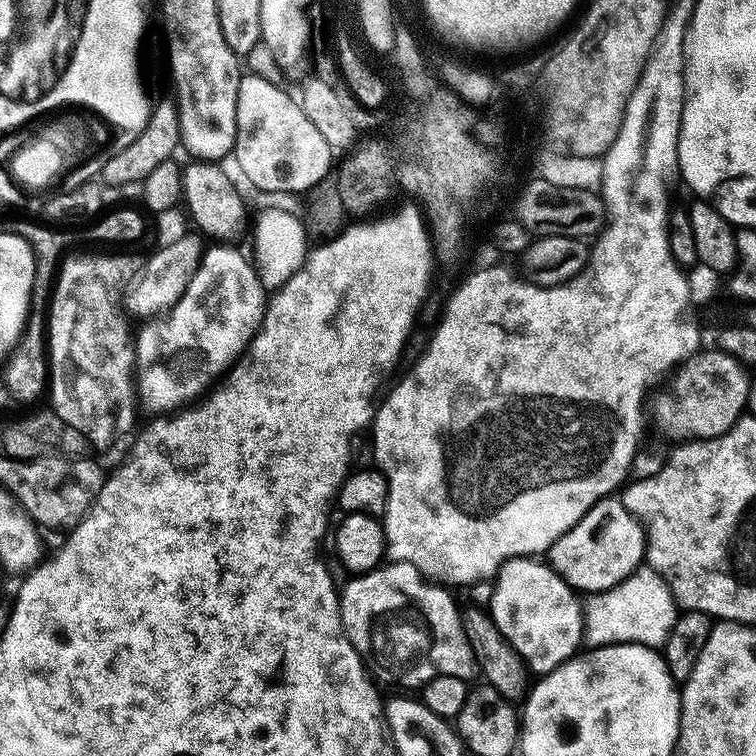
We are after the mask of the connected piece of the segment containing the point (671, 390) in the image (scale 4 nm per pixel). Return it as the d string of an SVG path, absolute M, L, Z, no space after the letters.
M701 350L689 356L667 377L668 385L656 397L651 397L651 423L652 420L656 423L657 430L666 439L676 440L672 442L721 436L734 427L747 409L744 407L748 404L748 376L744 372L747 372L745 365L719 350Z

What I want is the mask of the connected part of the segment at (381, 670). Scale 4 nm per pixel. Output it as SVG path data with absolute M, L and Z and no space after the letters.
M388 562L353 576L356 577L339 593L342 626L377 681L385 680L388 684L401 684L404 690L416 690L430 682L430 678L442 674L466 681L471 681L475 672L477 675L476 649L464 628L461 609L456 609L447 587L422 582L420 574L412 565L399 562Z

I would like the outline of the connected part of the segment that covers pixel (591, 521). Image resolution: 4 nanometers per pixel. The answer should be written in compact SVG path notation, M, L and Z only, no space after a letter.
M611 496L598 501L571 530L548 549L546 560L549 567L558 573L575 591L582 592L584 590L586 594L595 594L613 588L614 585L624 581L630 573L638 569L645 556L646 537L639 520L626 510L619 497Z

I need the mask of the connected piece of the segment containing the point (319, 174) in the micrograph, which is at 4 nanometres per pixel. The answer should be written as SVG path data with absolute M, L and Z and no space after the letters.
M251 74L241 75L240 85L238 86L238 118L236 119L236 146L234 149L234 157L236 156L236 164L240 167L240 172L253 184L256 188L261 188L264 192L304 192L307 193L309 190L316 187L316 185L322 183L322 181L329 175L327 173L333 171L334 164L332 166L332 157L334 157L334 151L331 146L327 144L326 138L318 132L318 127L314 126L313 122L307 118L303 112L301 105L291 100L290 97L284 93L285 89L279 84L271 84L265 82L264 79L258 78Z

